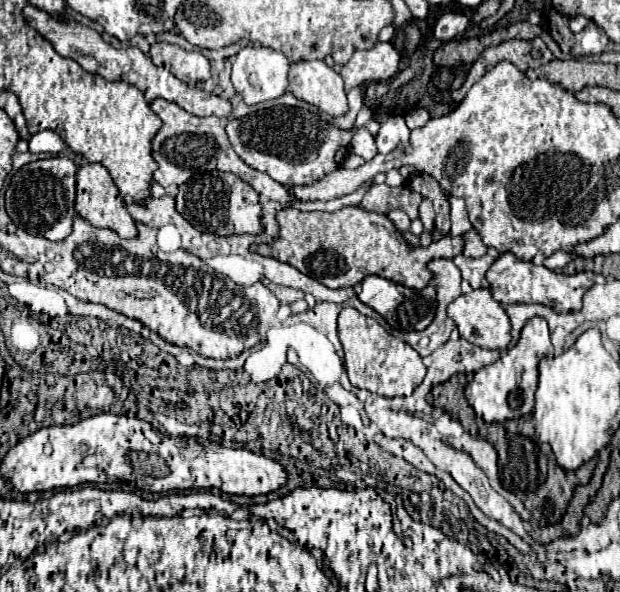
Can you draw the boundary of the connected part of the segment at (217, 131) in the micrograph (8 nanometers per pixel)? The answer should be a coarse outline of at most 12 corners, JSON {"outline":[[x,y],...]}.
{"outline":[[163,98],[153,138],[153,180],[163,188],[197,172],[233,172],[261,196],[297,202],[283,184],[247,166],[227,120],[199,118]]}

